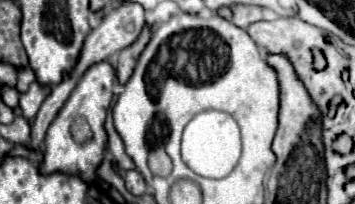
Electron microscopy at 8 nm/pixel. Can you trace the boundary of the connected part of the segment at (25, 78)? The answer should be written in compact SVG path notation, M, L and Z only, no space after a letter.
M24 67L24 69L19 69L16 88L20 93L24 93L28 90L30 84L35 80L36 76L34 75L34 71L32 71L30 67Z

